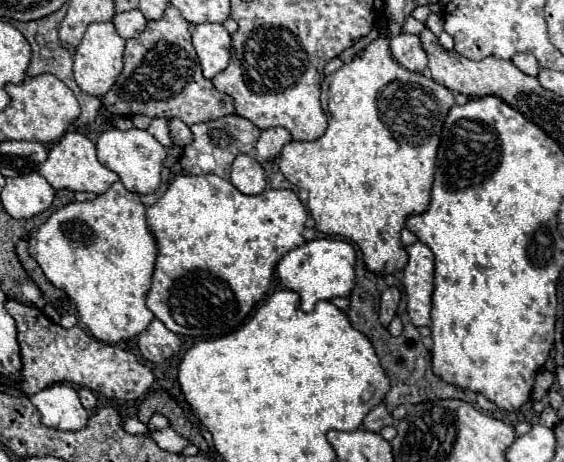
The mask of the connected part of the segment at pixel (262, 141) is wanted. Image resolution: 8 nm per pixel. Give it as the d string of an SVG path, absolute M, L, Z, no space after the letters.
M269 128L263 130L257 144L255 144L255 156L259 162L267 162L267 160L275 160L283 146L291 142L291 134L285 128Z

